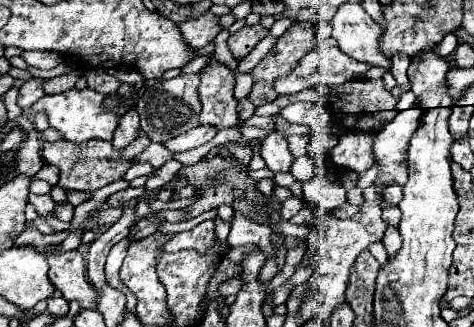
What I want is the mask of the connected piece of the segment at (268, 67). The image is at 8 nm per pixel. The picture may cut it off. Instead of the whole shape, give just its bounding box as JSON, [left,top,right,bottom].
[249,24,315,106]

